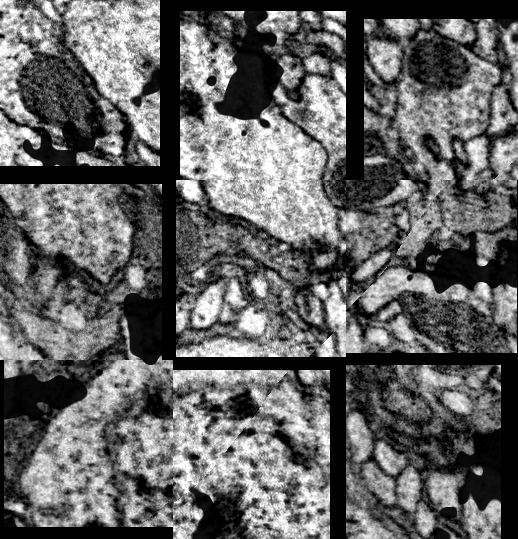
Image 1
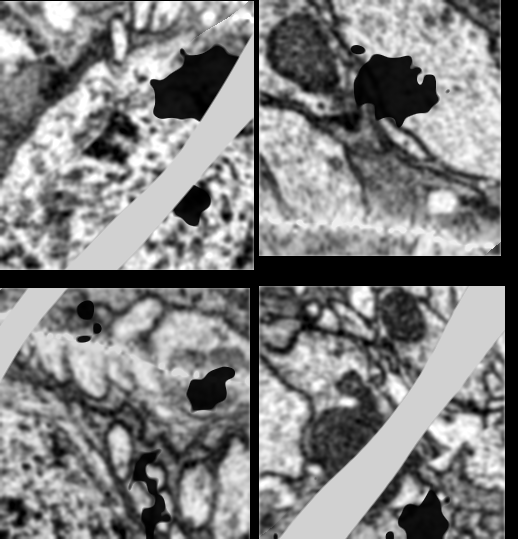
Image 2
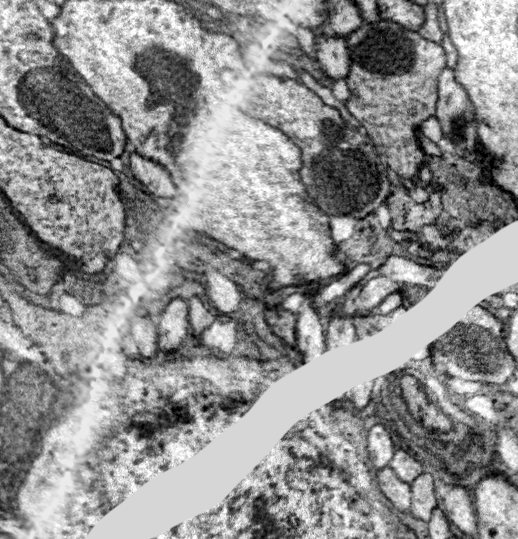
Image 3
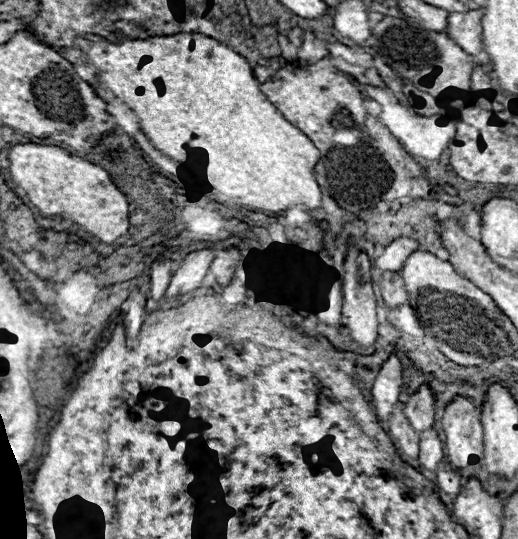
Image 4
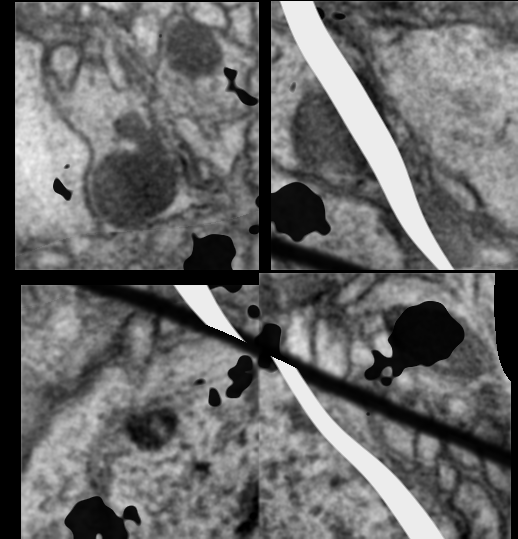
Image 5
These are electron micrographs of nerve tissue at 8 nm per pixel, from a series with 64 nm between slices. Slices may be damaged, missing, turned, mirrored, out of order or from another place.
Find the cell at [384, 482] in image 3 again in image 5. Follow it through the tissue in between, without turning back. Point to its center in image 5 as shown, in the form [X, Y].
[400, 441]

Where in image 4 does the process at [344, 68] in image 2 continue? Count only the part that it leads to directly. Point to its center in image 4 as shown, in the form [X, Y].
[33, 90]

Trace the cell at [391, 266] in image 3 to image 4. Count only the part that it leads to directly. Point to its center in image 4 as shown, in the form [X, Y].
[467, 327]

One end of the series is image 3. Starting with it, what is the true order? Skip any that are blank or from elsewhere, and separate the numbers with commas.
3, 1, 5, 2, 4

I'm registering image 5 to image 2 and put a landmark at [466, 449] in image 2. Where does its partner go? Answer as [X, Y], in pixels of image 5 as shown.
[250, 142]

